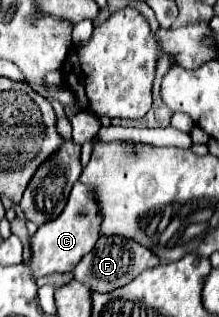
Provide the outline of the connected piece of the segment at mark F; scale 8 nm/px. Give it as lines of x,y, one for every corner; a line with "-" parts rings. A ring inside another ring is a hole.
100,237
94,245
94,249
82,257
82,261
76,265
74,269
74,277
84,283
88,289
98,291
98,293
110,293
118,287
124,287
126,283
130,283
136,275
140,275
144,269
148,267
156,267
160,263
160,259
146,247
138,245
132,239
124,239
124,237

